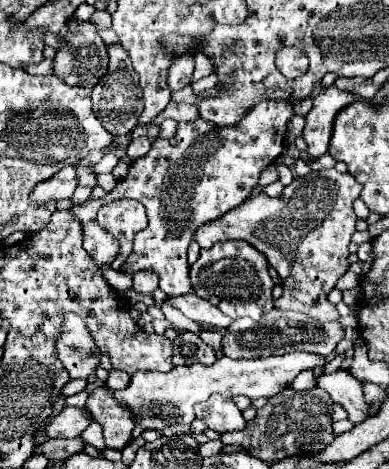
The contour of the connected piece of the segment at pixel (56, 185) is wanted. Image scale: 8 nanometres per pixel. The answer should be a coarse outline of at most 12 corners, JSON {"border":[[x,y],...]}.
{"border":[[64,166],[50,180],[32,188],[32,202],[48,204],[70,198],[74,166]]}

